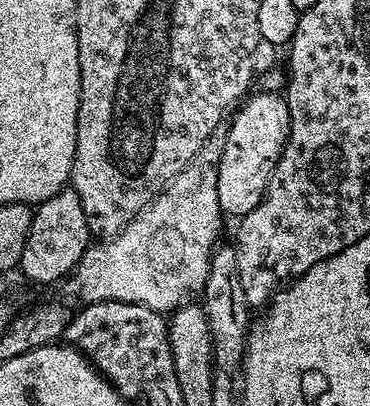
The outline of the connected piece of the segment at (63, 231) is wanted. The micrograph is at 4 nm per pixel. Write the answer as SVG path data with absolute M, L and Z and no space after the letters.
M70 188L58 190L49 196L49 200L34 207L29 236L25 240L25 252L21 252L17 267L18 273L23 273L31 282L55 282L63 277L66 279L78 266L88 245L87 217L77 192Z

